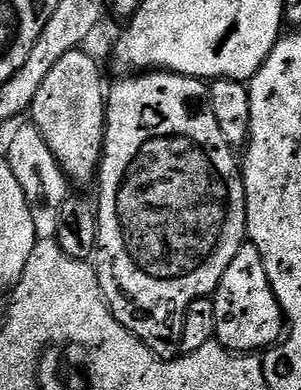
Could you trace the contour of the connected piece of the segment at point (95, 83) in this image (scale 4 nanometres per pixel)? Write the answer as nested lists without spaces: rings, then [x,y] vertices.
[[[87,49],[71,50],[50,68],[46,80],[42,80],[42,88],[38,88],[38,96],[34,96],[30,111],[30,122],[42,132],[42,140],[54,152],[64,175],[73,183],[88,182],[97,177],[100,168],[100,156],[104,153],[104,107],[106,105],[106,81],[100,75],[100,66],[87,54]]]

